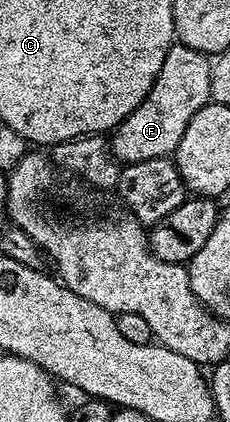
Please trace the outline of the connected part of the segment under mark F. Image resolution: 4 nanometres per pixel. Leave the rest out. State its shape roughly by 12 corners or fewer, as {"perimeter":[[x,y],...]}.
{"perimeter":[[173,42],[111,132],[121,165],[175,156],[211,98],[209,56]]}

